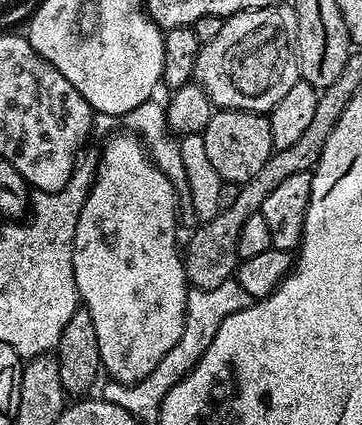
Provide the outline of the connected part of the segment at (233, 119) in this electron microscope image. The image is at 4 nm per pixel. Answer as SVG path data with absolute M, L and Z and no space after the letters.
M218 109L208 119L207 127L201 132L204 139L205 154L215 167L223 182L241 185L252 179L264 163L268 163L271 153L275 152L272 143L272 127L269 116L261 113L249 113L239 109Z

